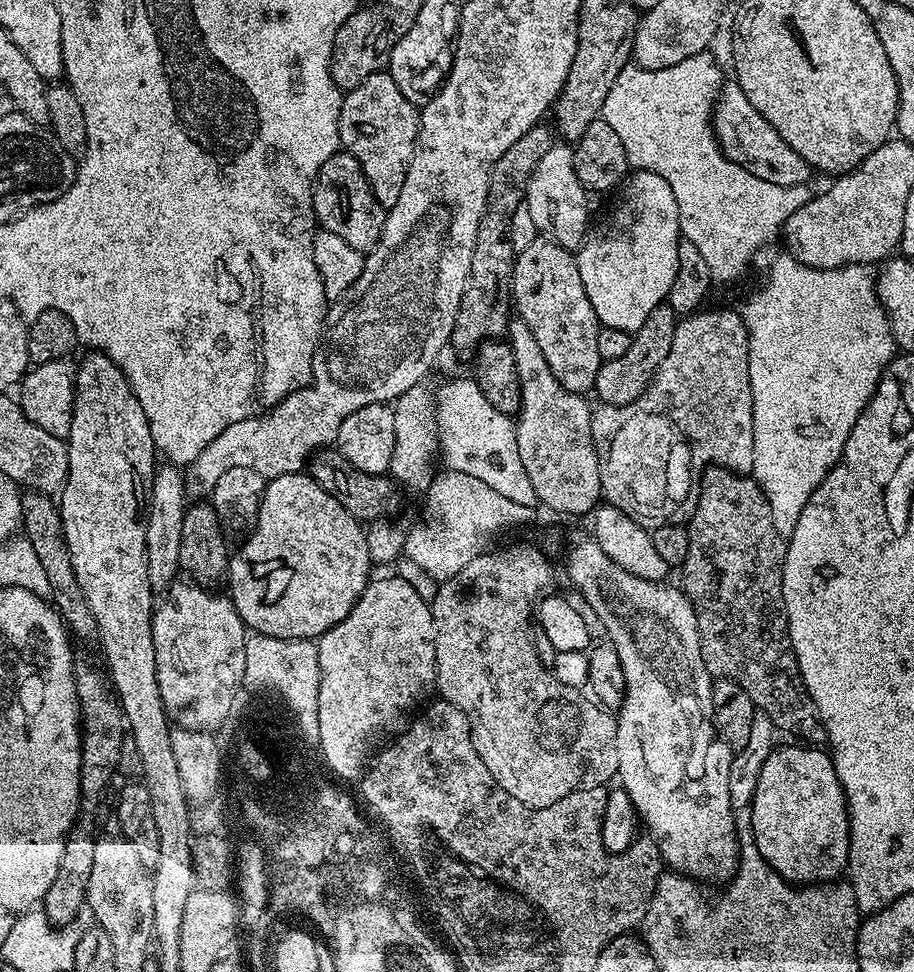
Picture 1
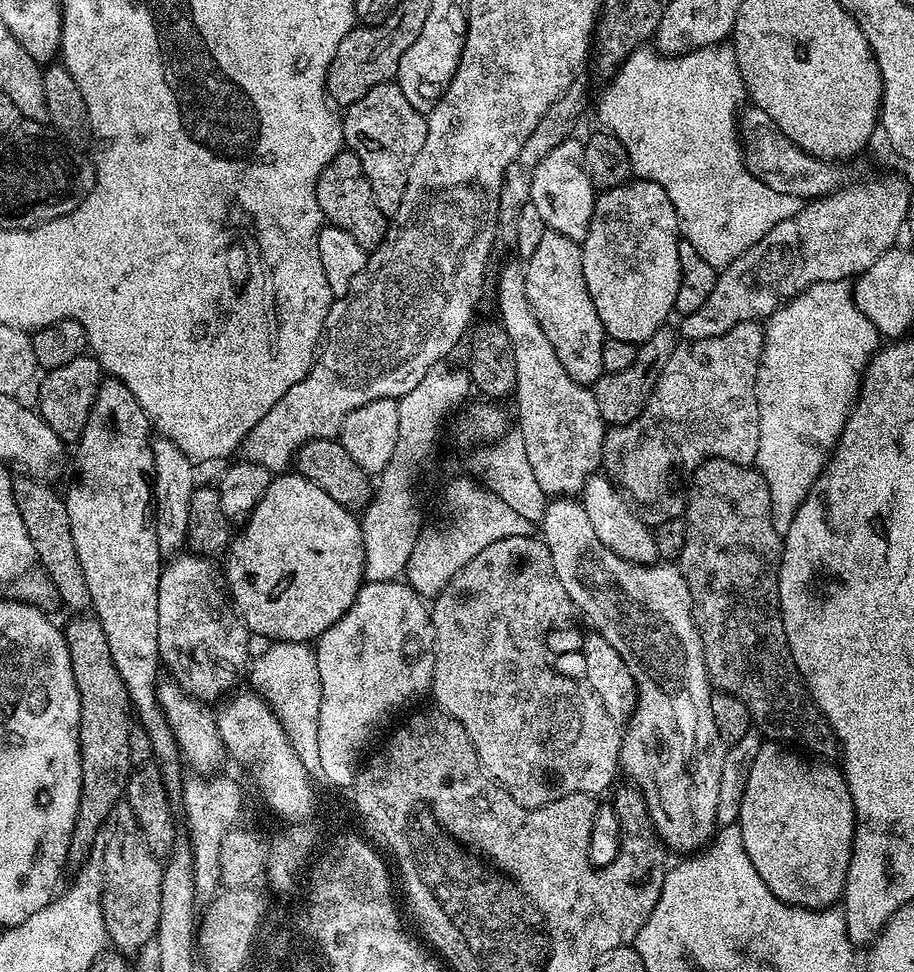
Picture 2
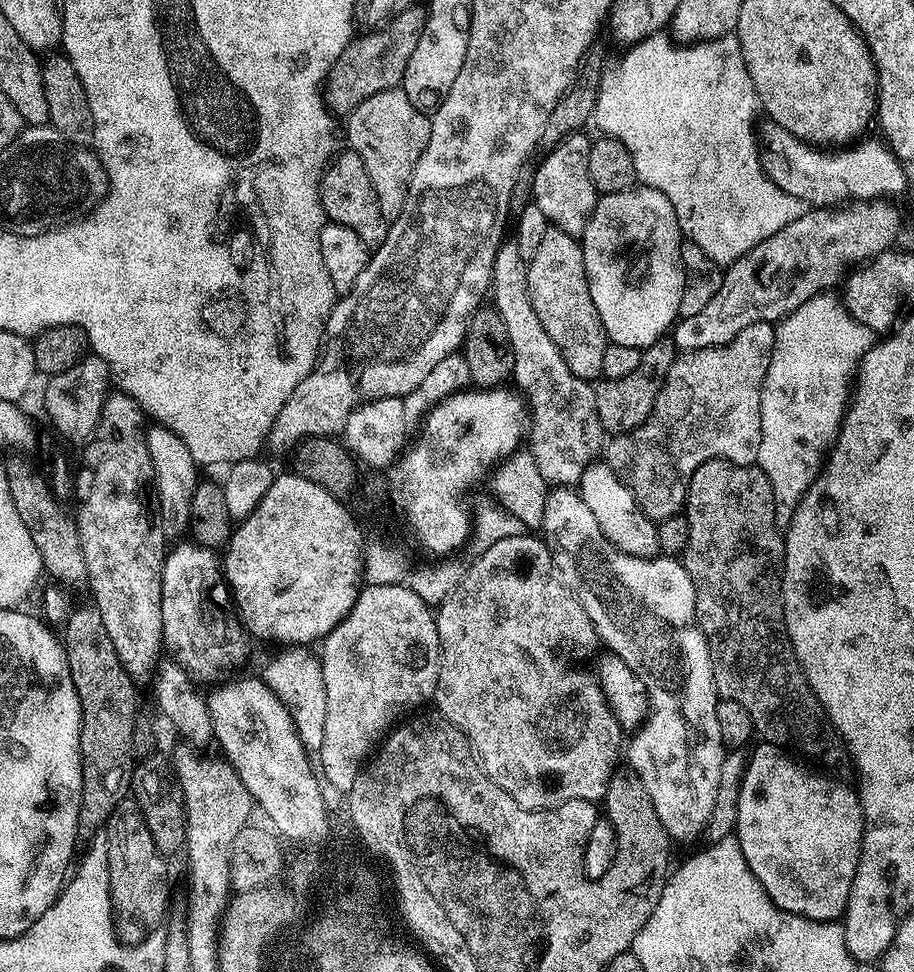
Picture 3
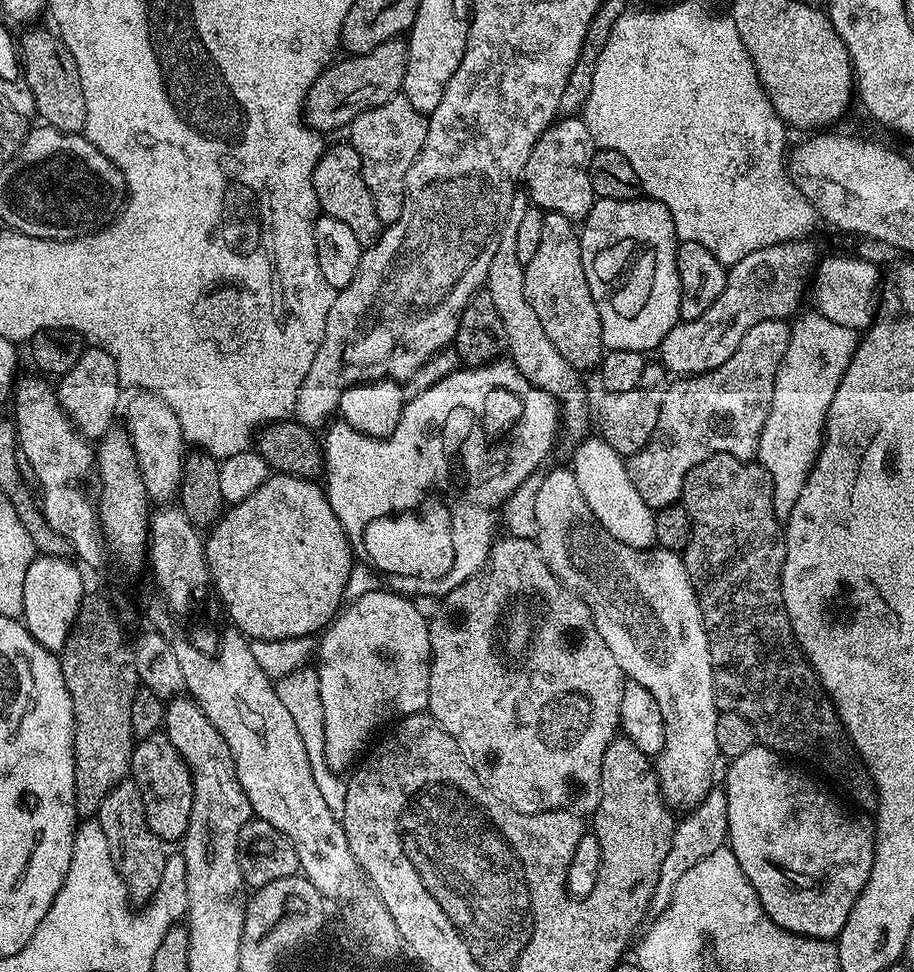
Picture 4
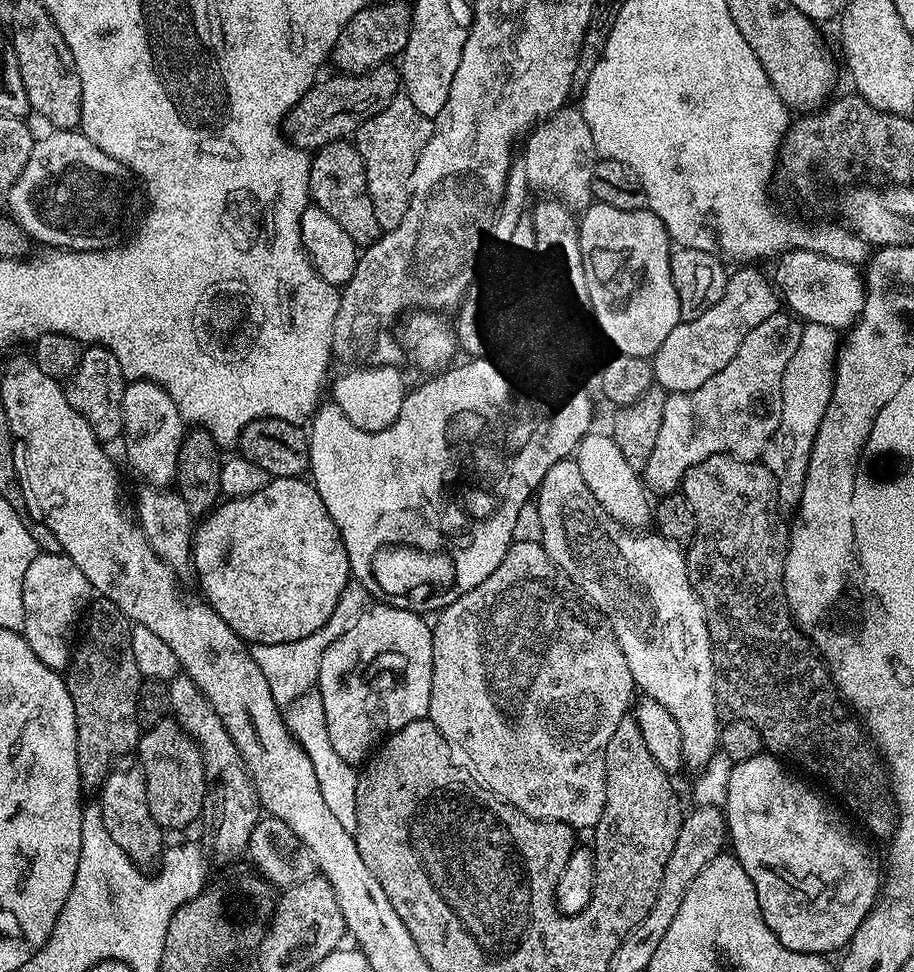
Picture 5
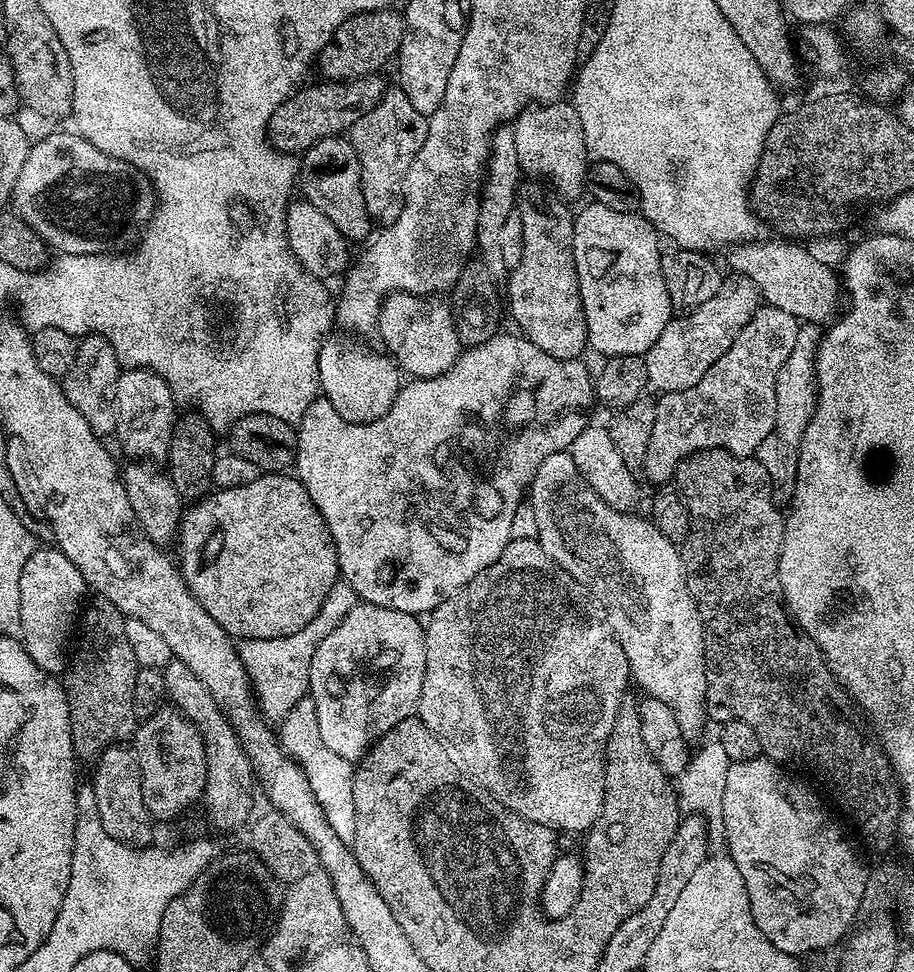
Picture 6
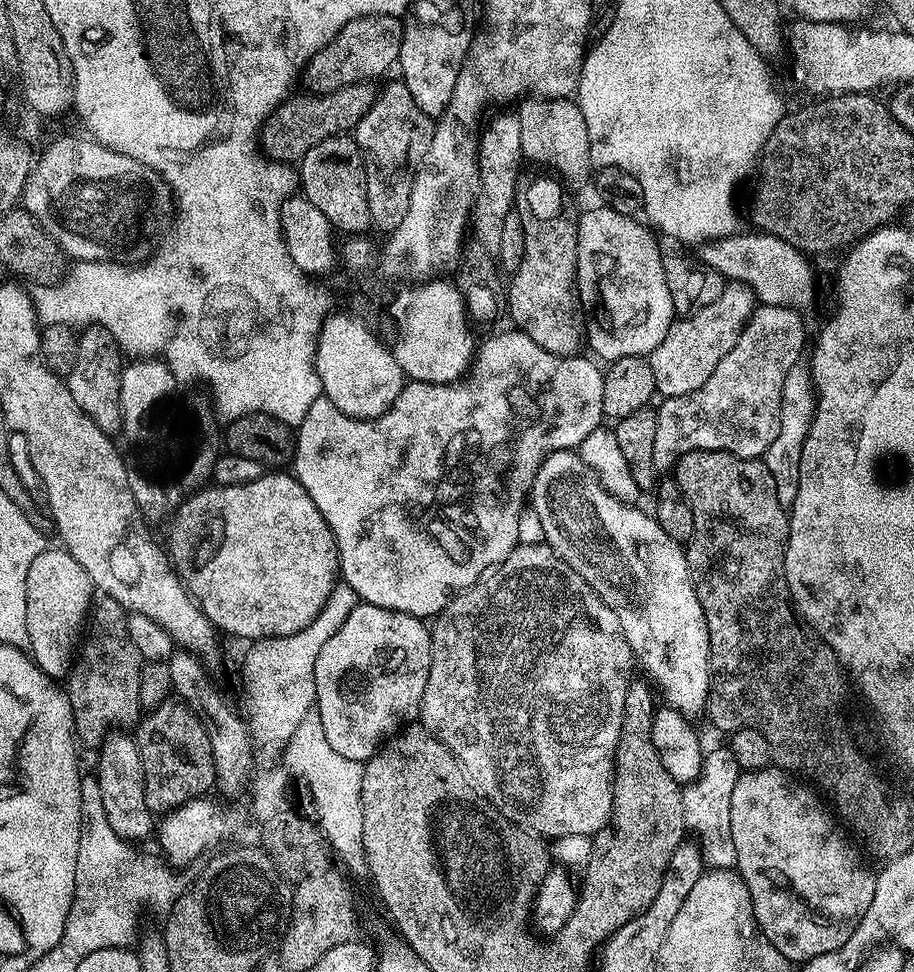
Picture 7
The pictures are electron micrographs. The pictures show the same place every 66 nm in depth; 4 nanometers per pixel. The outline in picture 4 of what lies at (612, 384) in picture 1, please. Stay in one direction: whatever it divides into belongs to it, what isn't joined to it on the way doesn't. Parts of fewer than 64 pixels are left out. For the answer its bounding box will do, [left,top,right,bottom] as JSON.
[599,362,669,458]

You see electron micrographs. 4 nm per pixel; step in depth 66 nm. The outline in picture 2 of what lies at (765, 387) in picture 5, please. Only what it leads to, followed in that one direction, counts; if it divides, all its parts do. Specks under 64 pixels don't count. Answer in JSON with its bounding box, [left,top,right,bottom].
[602,320,764,521]

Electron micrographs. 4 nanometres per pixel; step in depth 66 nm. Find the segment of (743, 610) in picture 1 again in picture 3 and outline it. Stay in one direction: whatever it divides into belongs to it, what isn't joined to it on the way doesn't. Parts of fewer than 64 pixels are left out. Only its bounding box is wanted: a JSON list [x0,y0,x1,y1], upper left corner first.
[682,460,846,768]

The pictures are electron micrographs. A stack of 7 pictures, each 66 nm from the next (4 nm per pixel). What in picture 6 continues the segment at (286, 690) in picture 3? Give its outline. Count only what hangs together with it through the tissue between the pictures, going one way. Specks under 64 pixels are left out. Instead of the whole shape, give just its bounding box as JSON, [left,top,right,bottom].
[282,698,356,842]

